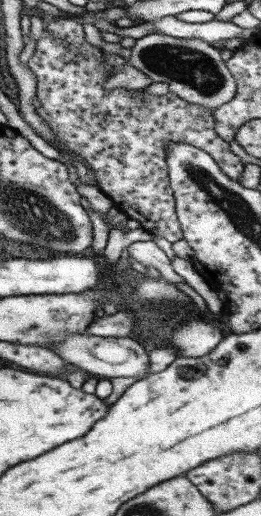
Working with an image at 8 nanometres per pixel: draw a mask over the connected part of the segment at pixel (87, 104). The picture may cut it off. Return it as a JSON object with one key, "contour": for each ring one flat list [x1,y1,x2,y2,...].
{"contour":[[52,18,52,20,44,26,44,31,46,35,38,39,34,47,34,54,27,62,28,67,30,67,32,73,34,73,34,77,38,79,38,82,36,82,36,100,40,101,40,106,36,107,38,117,52,129,52,133,54,133,62,143,66,143,66,147,68,147,70,151,74,151,74,154,81,155,90,163,92,170,96,173,99,189,102,190,103,193,113,201,114,205,121,209,122,213,125,213,129,219,139,221,141,227,146,229,149,234,152,233,153,236,158,235,158,237,164,237,166,241,170,241,172,244,182,240,182,230,175,210,172,186,170,186,168,162,166,162,166,147,168,147,170,143,188,143,188,145,206,151,206,153,208,153,210,157,213,157,214,161,218,163,218,167,222,169,222,174,225,174,232,181,238,181,244,171,245,163,242,161,242,158,234,154,231,150,230,143,224,141,224,139,216,133,213,111,210,110,210,108,200,106,200,104,190,102,190,100,184,100,176,95,176,93,170,91,162,96,158,96,150,94,150,92,144,94,142,90,127,90,121,87,106,90,106,88,104,88,104,83,106,83,106,80,109,78,108,73,113,66,106,62,106,53,103,50,86,42,84,29,80,23,77,23,76,20,70,20,70,18]]}

